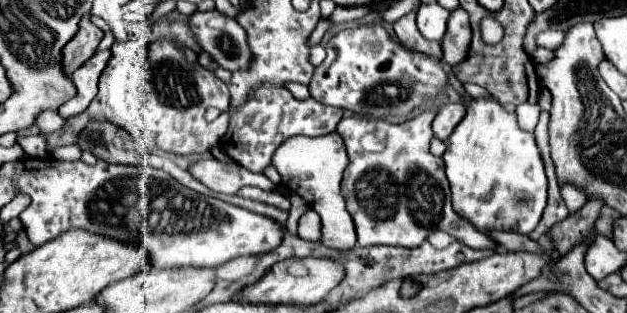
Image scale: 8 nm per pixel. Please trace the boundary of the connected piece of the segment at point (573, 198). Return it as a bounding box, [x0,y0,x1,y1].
[561,184,587,214]

